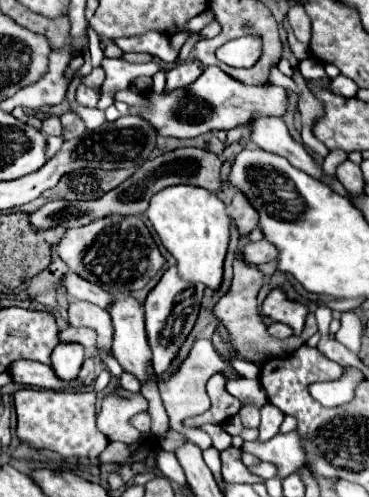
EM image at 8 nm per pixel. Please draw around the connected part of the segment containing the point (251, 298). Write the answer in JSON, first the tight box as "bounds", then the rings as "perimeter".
{"bounds":[214,236,318,364],"perimeter":[[[248,236],[240,238],[240,246],[238,246],[238,252],[236,252],[236,258],[234,258],[234,280],[232,280],[232,288],[228,294],[224,294],[220,298],[220,302],[214,306],[214,314],[220,318],[220,322],[228,328],[230,332],[230,338],[232,338],[232,346],[234,350],[238,350],[242,356],[246,356],[248,360],[252,360],[254,364],[260,364],[266,356],[284,356],[284,354],[291,354],[294,350],[298,349],[298,346],[302,342],[306,342],[312,334],[318,332],[318,326],[316,326],[316,318],[314,314],[310,312],[308,318],[306,318],[306,326],[304,326],[304,332],[302,336],[291,336],[284,340],[276,340],[276,338],[270,338],[268,332],[266,332],[266,324],[262,322],[260,314],[258,314],[258,302],[256,302],[256,296],[260,292],[260,288],[264,286],[266,282],[266,276],[258,270],[258,266],[254,264],[248,264],[242,256],[242,248],[250,242]]]}

